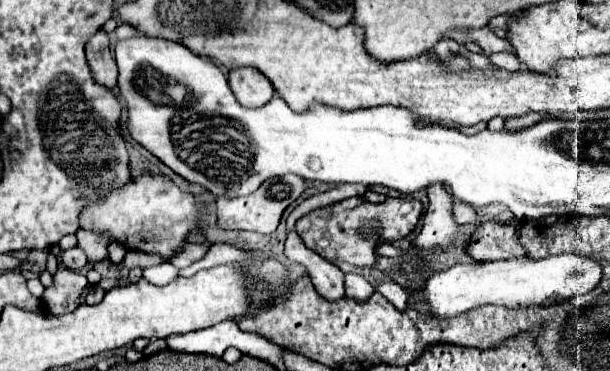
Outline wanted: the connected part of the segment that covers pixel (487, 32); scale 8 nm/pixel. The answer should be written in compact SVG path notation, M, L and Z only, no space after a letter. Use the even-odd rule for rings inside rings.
M488 26L482 30L454 30L454 34L446 34L450 40L458 40L460 44L466 42L476 42L484 54L494 54L494 52L514 52L510 42L504 38L498 38Z

